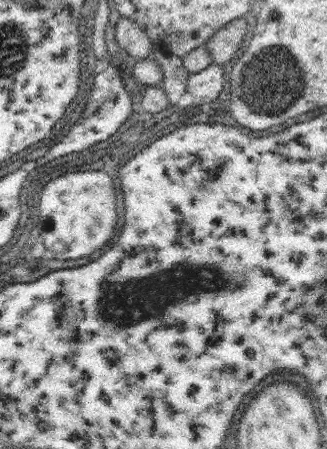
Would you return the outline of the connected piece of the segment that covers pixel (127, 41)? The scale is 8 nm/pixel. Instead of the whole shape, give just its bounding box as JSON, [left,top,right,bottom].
[115,17,151,59]

